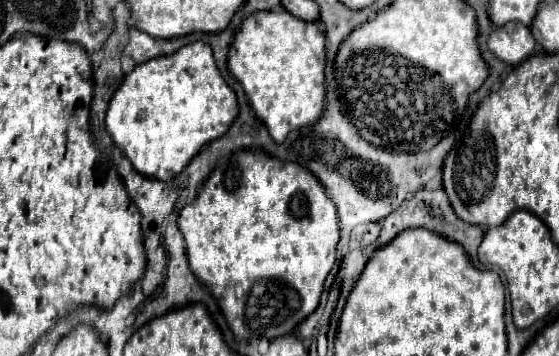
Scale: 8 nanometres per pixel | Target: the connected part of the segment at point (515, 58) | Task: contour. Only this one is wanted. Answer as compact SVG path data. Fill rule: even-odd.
M508 22L504 26L494 28L488 38L488 50L496 58L500 58L512 66L532 54L542 52L542 48L530 36L530 28L520 22Z

